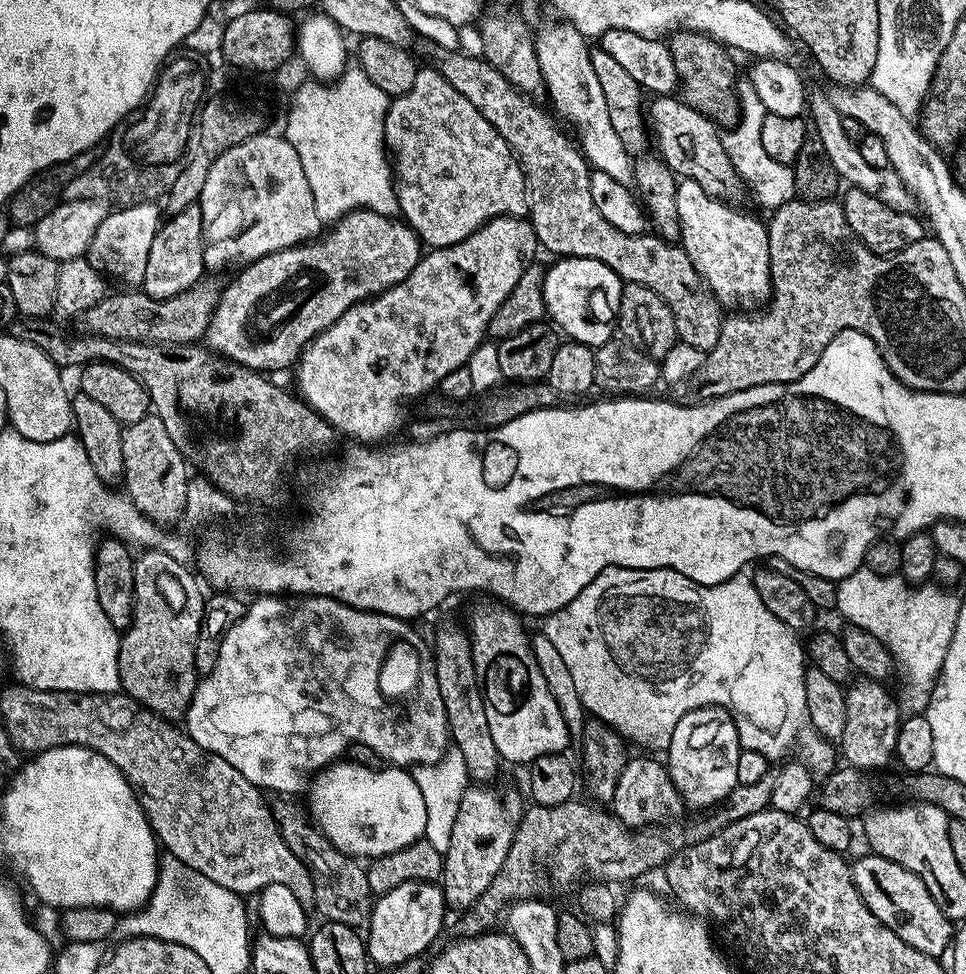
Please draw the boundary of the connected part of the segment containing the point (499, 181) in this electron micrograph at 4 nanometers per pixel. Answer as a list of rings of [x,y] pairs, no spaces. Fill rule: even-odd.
[[[427,67],[417,71],[414,86],[406,94],[389,103],[384,142],[394,153],[399,215],[435,250],[470,238],[495,216],[527,217],[528,184],[502,134],[435,67]]]

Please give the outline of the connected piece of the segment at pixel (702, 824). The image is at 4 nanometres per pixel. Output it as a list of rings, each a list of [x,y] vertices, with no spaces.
[[[770,770],[762,782],[754,782],[750,786],[737,784],[730,794],[726,794],[726,798],[707,809],[706,814],[692,814],[689,820],[654,824],[651,828],[639,830],[626,827],[611,811],[599,812],[591,808],[596,807],[591,803],[583,804],[580,798],[567,800],[558,806],[532,804],[525,807],[516,826],[510,854],[506,854],[506,862],[502,862],[502,870],[498,870],[494,882],[490,882],[486,894],[482,894],[478,903],[461,915],[464,916],[460,920],[460,928],[464,931],[461,933],[465,937],[481,935],[491,925],[488,923],[499,908],[507,909],[513,902],[531,897],[540,880],[540,855],[543,852],[552,852],[555,859],[552,880],[556,884],[636,880],[651,868],[663,869],[675,852],[718,834],[742,818],[750,818],[750,814],[765,811],[771,805],[775,781],[776,772]]]

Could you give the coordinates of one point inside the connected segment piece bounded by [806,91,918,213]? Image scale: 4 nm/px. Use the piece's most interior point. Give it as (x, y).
(854, 171)

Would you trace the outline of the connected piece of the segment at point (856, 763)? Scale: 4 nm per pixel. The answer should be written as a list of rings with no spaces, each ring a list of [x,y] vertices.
[[[856,678],[847,685],[846,730],[838,742],[838,752],[845,765],[861,770],[884,768],[894,760],[896,739],[902,719],[902,709],[897,697],[884,689],[885,685],[878,680]]]

